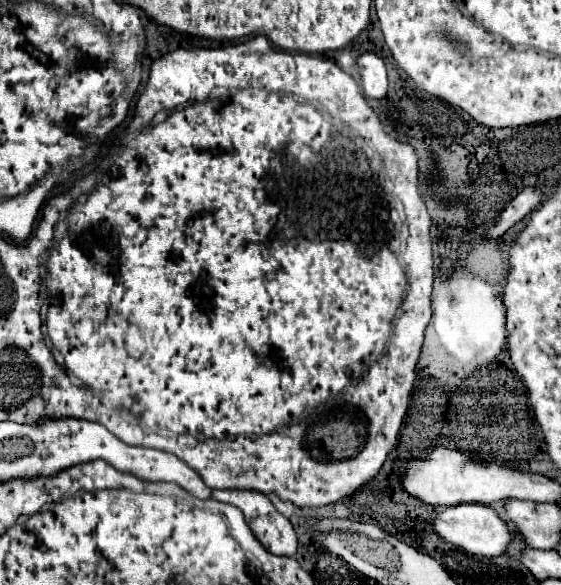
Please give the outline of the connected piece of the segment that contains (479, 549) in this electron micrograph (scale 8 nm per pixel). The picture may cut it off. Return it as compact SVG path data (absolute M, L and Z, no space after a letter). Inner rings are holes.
M459 504L459 506L451 506L445 512L437 514L431 520L431 526L435 530L435 534L449 542L455 548L461 548L467 554L473 556L501 556L507 546L509 546L509 536L513 536L513 530L499 518L499 514L491 508L491 506L483 506L483 504Z

